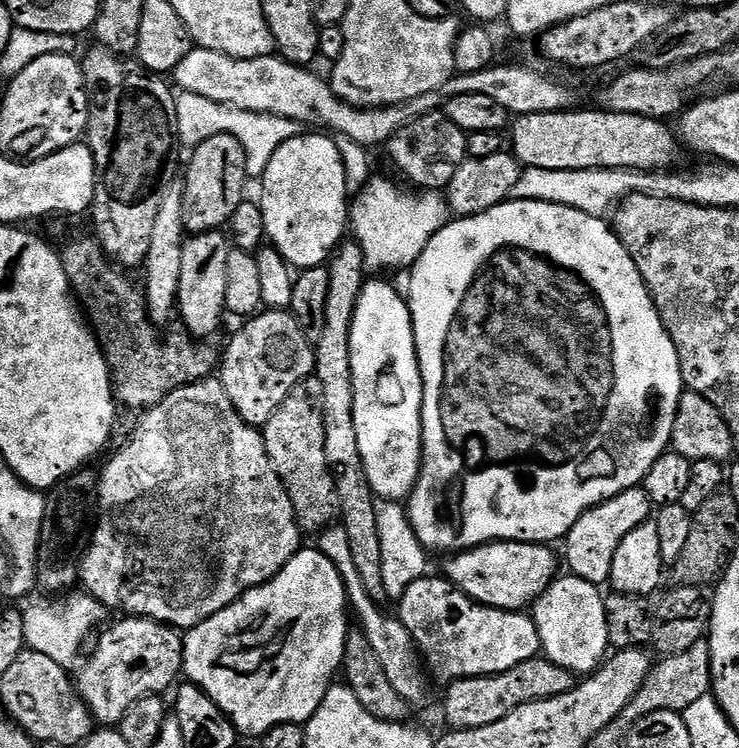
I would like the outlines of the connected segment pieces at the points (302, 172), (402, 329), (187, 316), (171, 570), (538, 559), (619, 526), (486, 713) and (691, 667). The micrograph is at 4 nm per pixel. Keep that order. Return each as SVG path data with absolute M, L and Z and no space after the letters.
M301 134L282 142L262 177L258 203L265 218L265 237L296 270L321 267L339 249L350 228L346 166L336 140L323 135Z
M369 279L360 292L358 306L354 310L352 330L350 332L350 368L354 378L354 430L358 430L358 450L362 450L362 462L366 466L366 478L376 491L377 497L384 502L404 502L416 489L416 480L420 476L420 461L424 458L422 442L422 406L424 405L424 383L420 373L420 363L416 357L416 339L412 329L412 311L408 308L407 299L400 296L388 284L380 280Z
M227 231L189 235L182 250L182 278L178 278L178 316L189 336L204 342L220 328L226 317L226 269L233 245Z
M209 378L207 380L200 380L196 384L187 384L182 386L178 390L174 390L174 394L163 397L158 406L154 406L149 412L143 413L142 419L144 420L140 424L140 429L133 434L128 440L128 445L109 462L104 468L103 472L98 478L98 519L94 524L94 531L92 534L92 539L88 546L88 551L85 552L83 560L80 561L80 579L82 583L82 588L84 584L83 591L87 595L93 596L99 604L104 605L105 608L109 610L115 610L117 608L120 614L127 614L132 618L143 618L146 620L157 620L160 624L167 624L177 630L187 630L190 628L196 628L204 620L209 620L214 614L218 614L226 606L230 606L234 601L243 596L244 593L251 590L251 588L256 588L260 584L266 583L268 580L274 579L277 574L284 569L286 562L290 562L290 558L294 558L297 552L300 551L302 547L302 541L300 541L300 536L302 537L302 529L298 521L296 521L296 515L294 514L294 506L290 502L290 494L286 490L286 486L282 482L282 478L274 470L274 466L270 462L270 454L266 454L266 442L264 441L264 433L261 431L257 425L247 424L245 420L238 414L238 410L234 406L234 402L230 402L230 394L226 394L226 390L222 386L222 382L219 378Z
M501 540L499 542L493 542L491 544L481 544L479 548L470 548L463 552L458 552L447 557L448 560L444 564L443 575L446 577L449 584L454 585L460 589L461 592L470 597L472 600L477 600L480 604L485 604L491 608L500 608L504 612L518 612L527 609L529 606L535 605L536 599L540 597L543 592L550 587L553 580L557 579L558 571L556 572L556 560L558 564L558 556L551 552L549 545L544 542L525 542L523 540Z
M643 487L627 488L614 498L604 500L596 507L588 509L574 522L564 544L562 560L568 563L567 571L573 576L597 586L604 586L612 579L612 563L614 554L618 554L618 546L622 546L622 538L630 534L638 526L649 523L654 506L645 494Z
M547 658L527 660L493 676L471 676L465 680L453 680L447 685L448 693L444 696L447 727L452 730L474 730L490 726L494 722L502 722L502 718L518 710L518 706L535 700L558 698L558 694L574 690L577 683L577 677L573 672Z
M707 639L694 642L690 650L682 654L665 656L657 659L652 665L652 673L646 678L644 685L634 694L630 706L626 706L623 719L635 722L651 712L679 712L683 713L698 698L709 695L712 686L712 659Z

